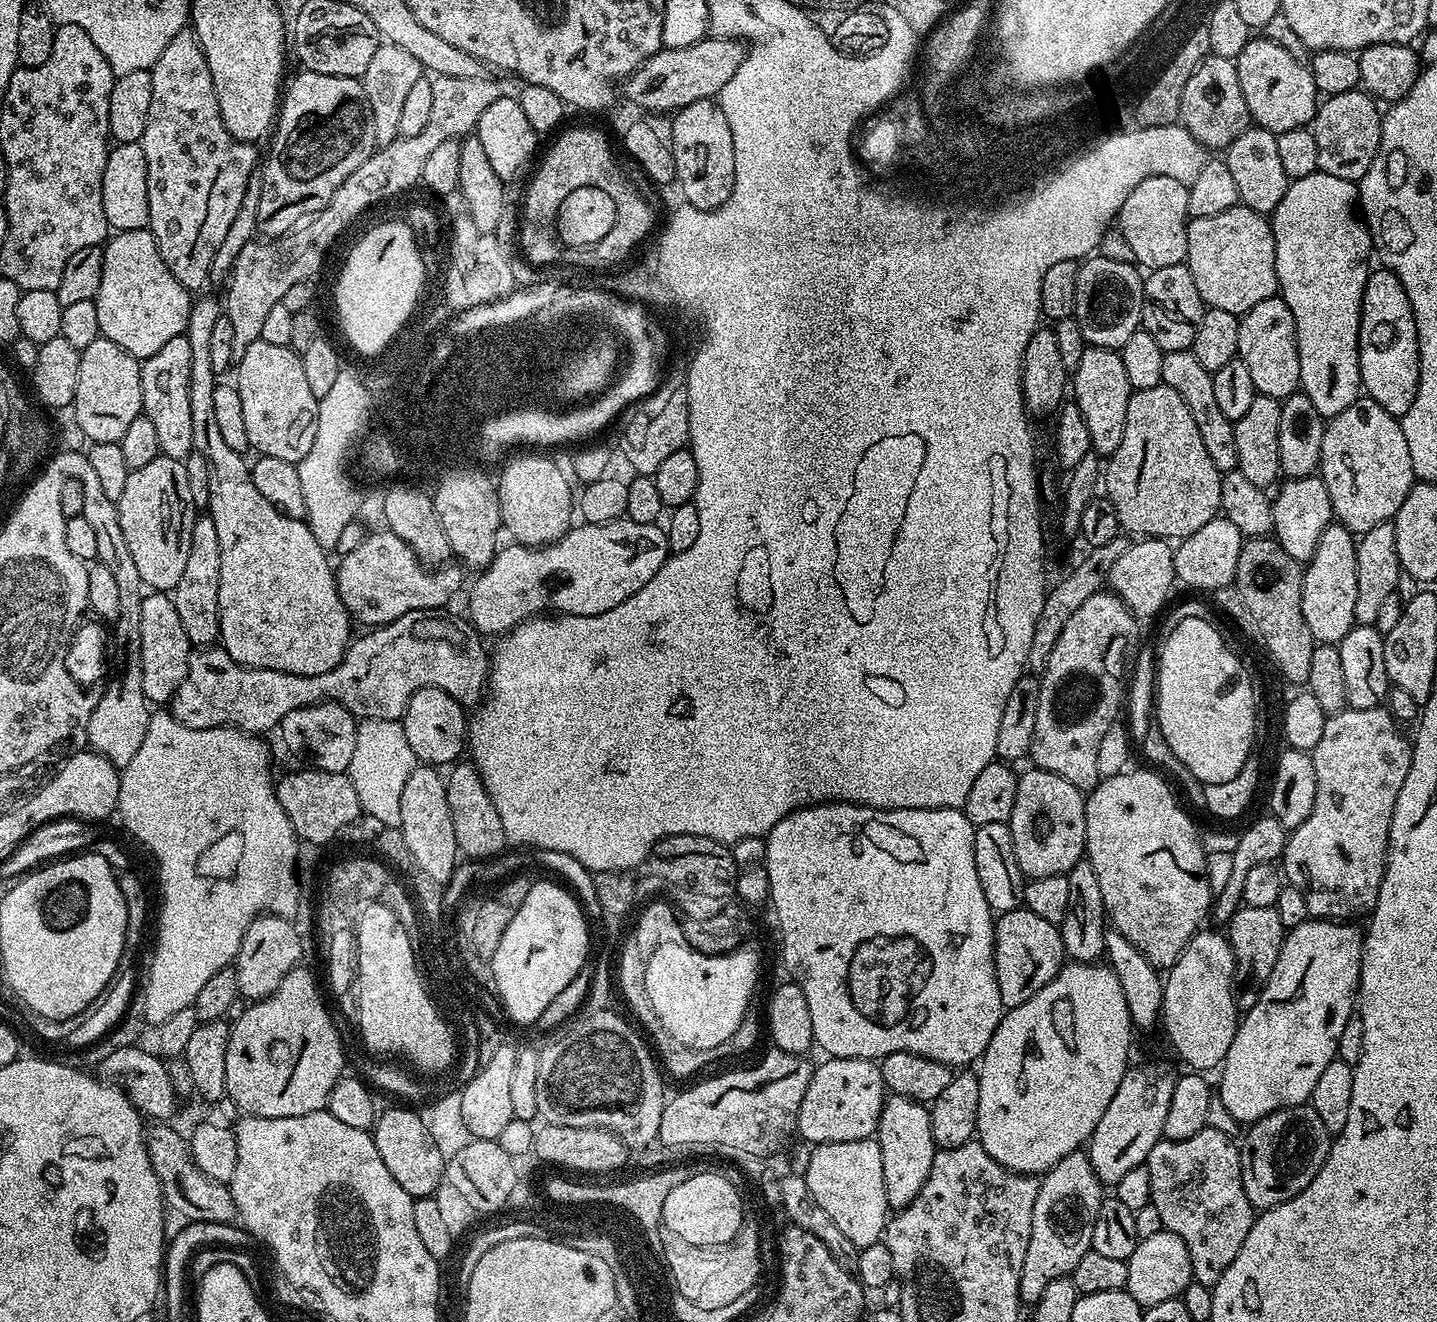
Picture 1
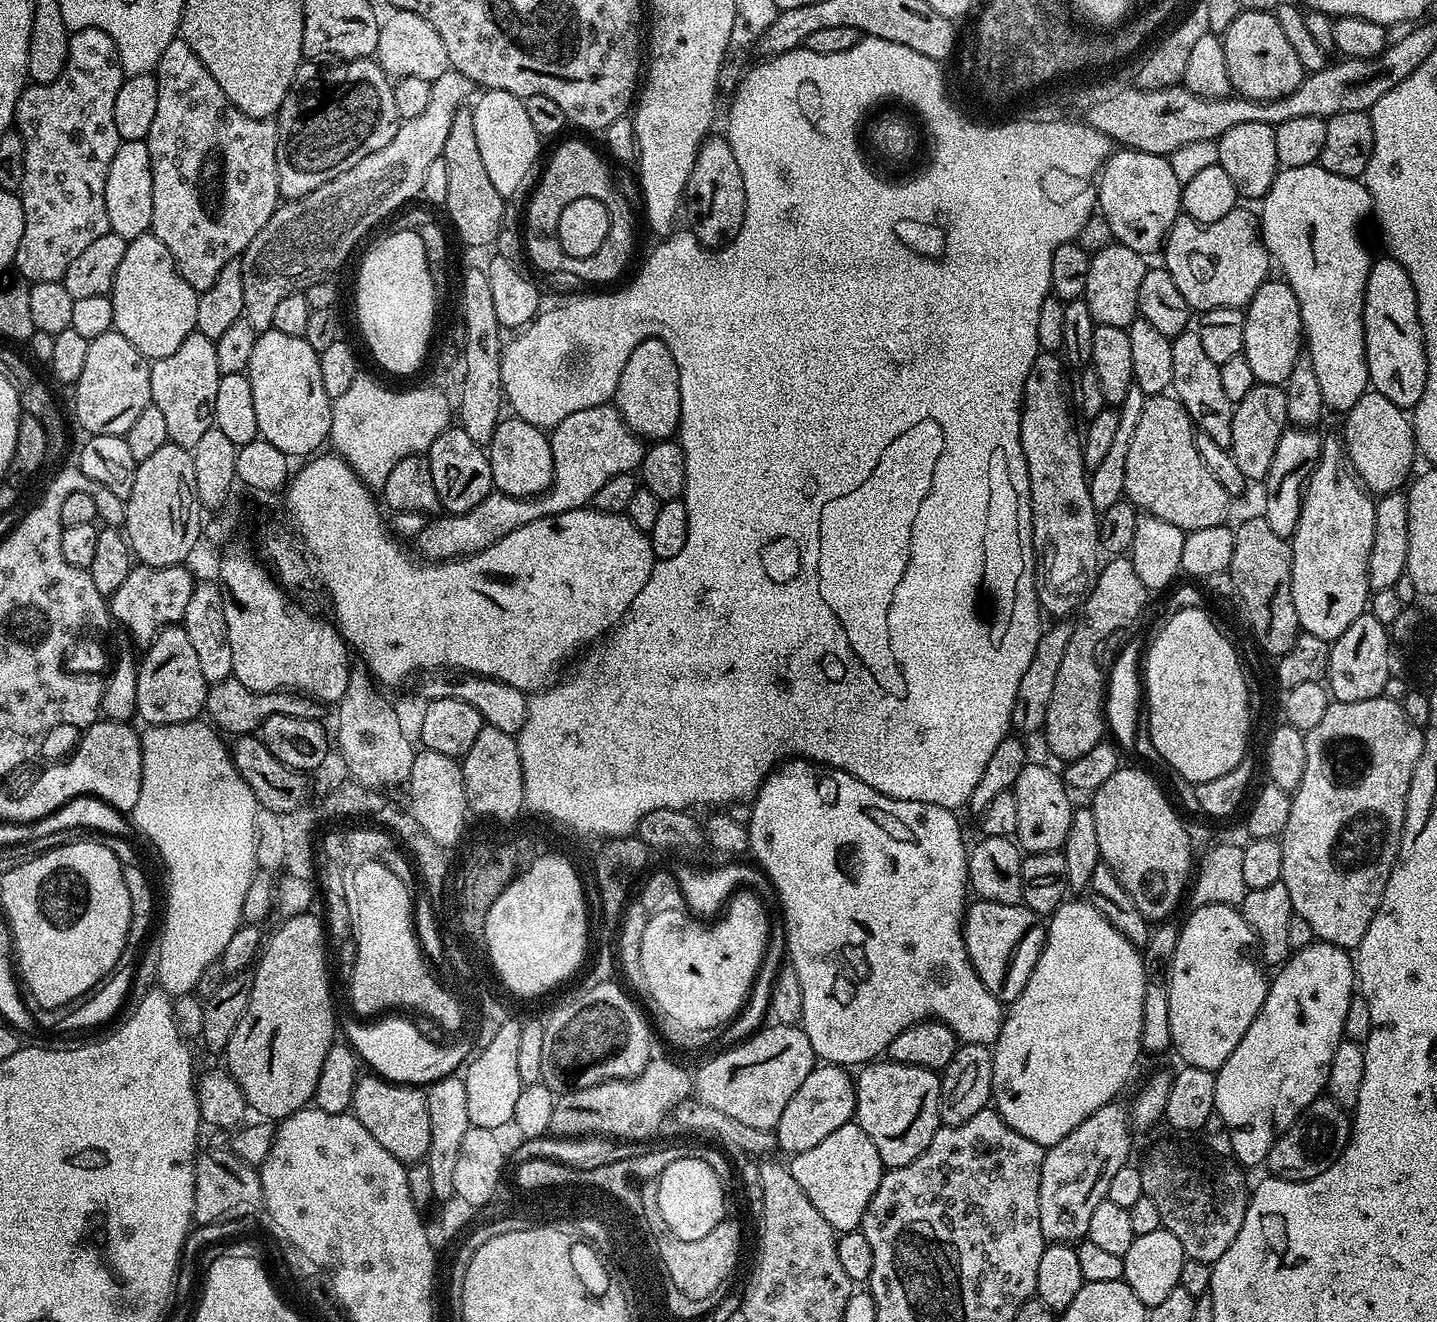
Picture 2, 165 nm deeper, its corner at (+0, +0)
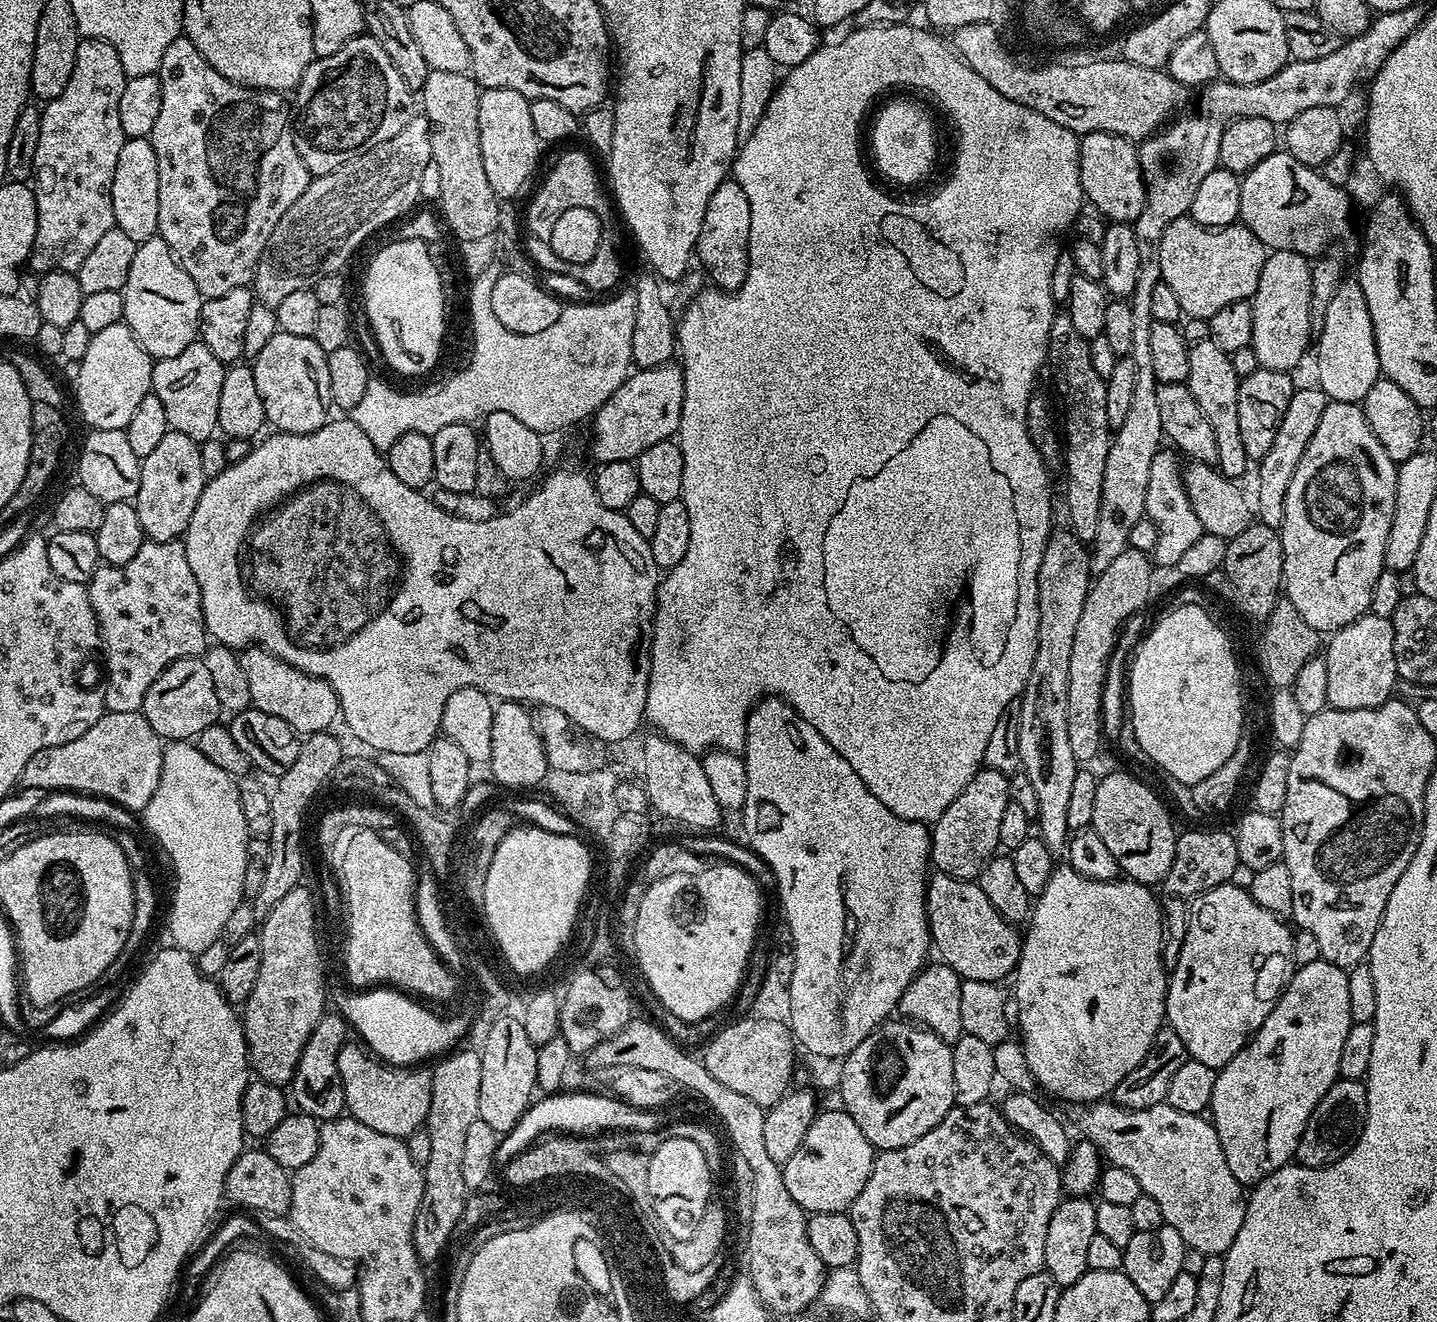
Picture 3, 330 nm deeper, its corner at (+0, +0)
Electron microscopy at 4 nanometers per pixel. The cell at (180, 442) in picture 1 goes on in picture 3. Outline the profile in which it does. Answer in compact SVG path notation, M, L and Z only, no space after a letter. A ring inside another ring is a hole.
M202 342L186 346L186 350L174 354L174 358L162 358L153 363L152 392L162 401L171 431L186 434L186 438L197 442L217 435L218 397L222 395L225 367L221 360L214 358L210 346Z

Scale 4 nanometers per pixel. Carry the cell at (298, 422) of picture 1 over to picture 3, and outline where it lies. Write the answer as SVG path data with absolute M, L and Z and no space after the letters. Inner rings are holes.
M276 331L274 338L266 342L262 354L251 361L250 367L258 394L262 394L265 421L271 427L273 424L276 432L310 434L329 423L328 411L333 411L334 405L330 398L328 353L311 336Z

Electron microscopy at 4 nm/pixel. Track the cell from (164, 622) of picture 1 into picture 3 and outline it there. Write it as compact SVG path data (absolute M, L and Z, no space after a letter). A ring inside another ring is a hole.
M199 656L178 658L158 678L154 678L154 686L146 690L143 714L146 722L160 736L161 740L191 741L206 726L217 723L221 719L222 709L218 702L218 694L214 691L214 678L210 678L210 670L206 670L203 659Z

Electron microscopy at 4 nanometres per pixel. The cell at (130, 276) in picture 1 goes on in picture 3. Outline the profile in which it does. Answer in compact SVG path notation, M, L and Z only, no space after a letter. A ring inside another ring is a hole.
M159 234L136 246L134 263L130 265L130 278L126 278L123 323L135 334L138 342L153 361L174 358L186 346L197 343L200 331L200 306L202 297L194 278L186 274L176 261L170 246Z

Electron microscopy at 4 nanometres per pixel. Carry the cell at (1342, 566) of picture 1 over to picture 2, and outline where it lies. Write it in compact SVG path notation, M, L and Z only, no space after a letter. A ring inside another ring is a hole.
M1325 439L1320 445L1320 461L1304 485L1298 526L1290 537L1292 597L1303 631L1331 642L1354 618L1365 615L1370 604L1368 563L1370 546L1374 546L1375 509L1376 500L1356 479L1343 443Z

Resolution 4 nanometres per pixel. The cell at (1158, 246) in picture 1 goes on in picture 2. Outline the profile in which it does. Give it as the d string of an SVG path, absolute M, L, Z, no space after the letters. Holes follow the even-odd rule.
M1116 150L1098 173L1099 215L1110 222L1112 239L1141 254L1159 253L1176 217L1181 215L1181 185L1168 156L1135 150Z

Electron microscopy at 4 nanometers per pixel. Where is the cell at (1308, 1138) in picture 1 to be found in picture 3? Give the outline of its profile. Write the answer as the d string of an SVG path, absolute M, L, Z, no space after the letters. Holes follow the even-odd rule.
M1336 1079L1334 1086L1326 1090L1322 1102L1318 1102L1314 1114L1306 1122L1306 1130L1302 1130L1302 1138L1296 1147L1295 1163L1307 1168L1321 1168L1346 1158L1346 1154L1350 1154L1350 1150L1364 1133L1367 1117L1367 1083L1364 1080Z

